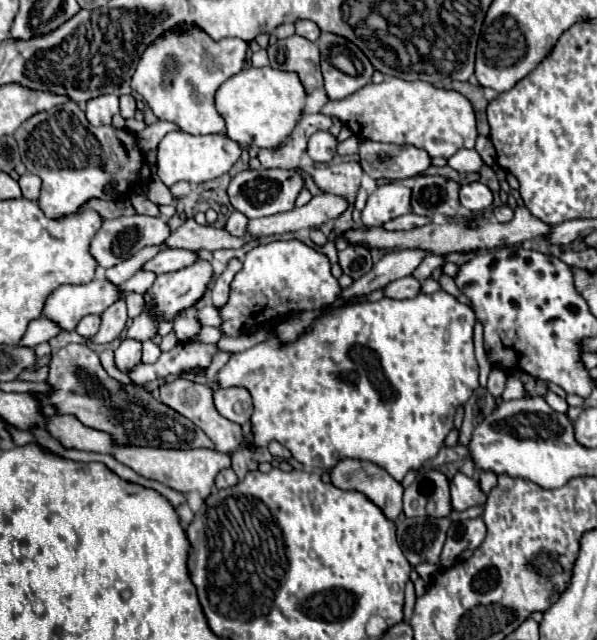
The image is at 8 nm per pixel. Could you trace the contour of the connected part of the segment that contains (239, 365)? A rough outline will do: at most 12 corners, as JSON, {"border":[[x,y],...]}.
{"border":[[445,291],[231,355],[255,443],[395,481],[479,387]]}

